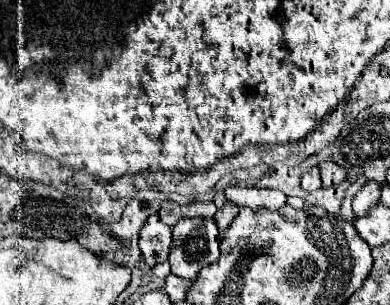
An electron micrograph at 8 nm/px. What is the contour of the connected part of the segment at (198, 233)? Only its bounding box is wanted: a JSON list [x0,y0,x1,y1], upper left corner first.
[169,218,221,280]

